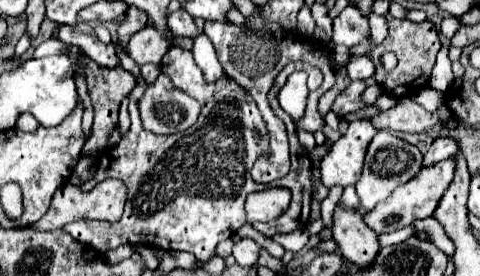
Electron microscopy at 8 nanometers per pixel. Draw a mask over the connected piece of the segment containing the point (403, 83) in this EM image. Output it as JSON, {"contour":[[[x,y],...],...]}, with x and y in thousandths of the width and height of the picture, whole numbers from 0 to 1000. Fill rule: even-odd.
{"contour":[[[810,62],[810,127],[794,163],[773,170],[773,141],[765,141],[760,156],[748,156],[748,163],[731,170],[731,192],[735,199],[756,199],[765,178],[773,178],[773,214],[785,243],[785,257],[781,257],[785,301],[798,308],[823,359],[840,359],[840,351],[860,351],[865,337],[885,322],[885,301],[894,293],[898,250],[906,236],[906,199],[919,178],[919,149],[915,149],[906,91],[898,76],[860,83],[860,76],[848,76],[848,69],[831,76],[831,69]],[[806,185],[819,185],[823,207],[827,207],[827,243],[819,257],[794,250],[794,207]]]}

